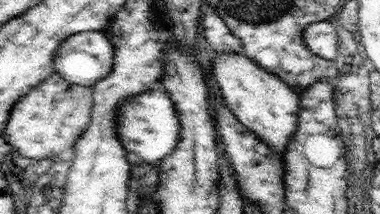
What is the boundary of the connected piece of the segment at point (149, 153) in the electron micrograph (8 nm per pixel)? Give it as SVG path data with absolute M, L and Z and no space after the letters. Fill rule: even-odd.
M159 86L143 94L137 94L133 98L127 98L121 104L119 120L118 132L128 153L141 158L148 164L154 165L165 161L165 158L168 158L179 144L182 127L173 99Z

